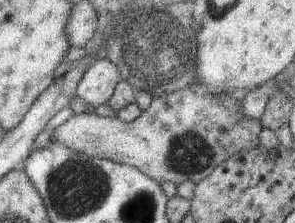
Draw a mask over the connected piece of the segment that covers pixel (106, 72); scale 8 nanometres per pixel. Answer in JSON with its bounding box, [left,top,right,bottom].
[77,57,121,107]

